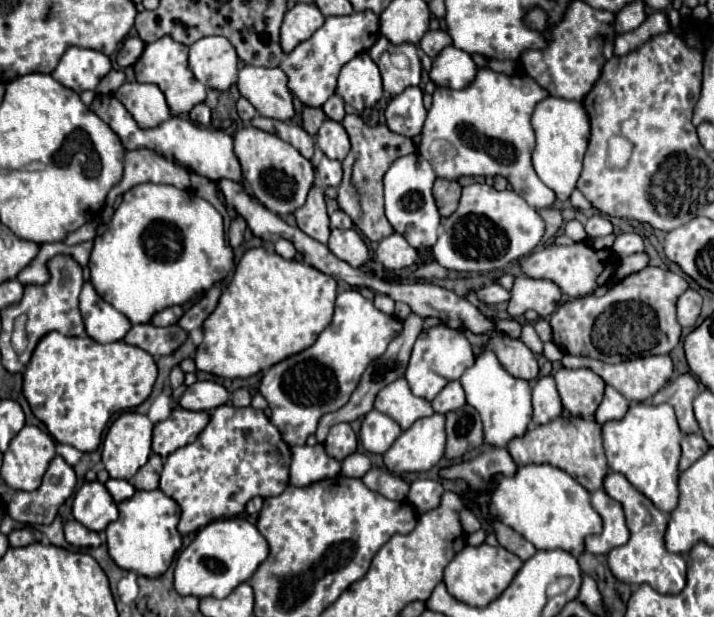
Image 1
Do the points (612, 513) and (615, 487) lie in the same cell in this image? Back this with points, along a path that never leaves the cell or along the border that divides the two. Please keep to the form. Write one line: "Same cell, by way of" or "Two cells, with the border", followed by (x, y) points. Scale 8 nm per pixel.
Two cells, with the border (603, 488), (612, 499), (622, 504), (626, 525), (629, 529), (628, 542), (625, 545), (612, 549), (607, 556)

